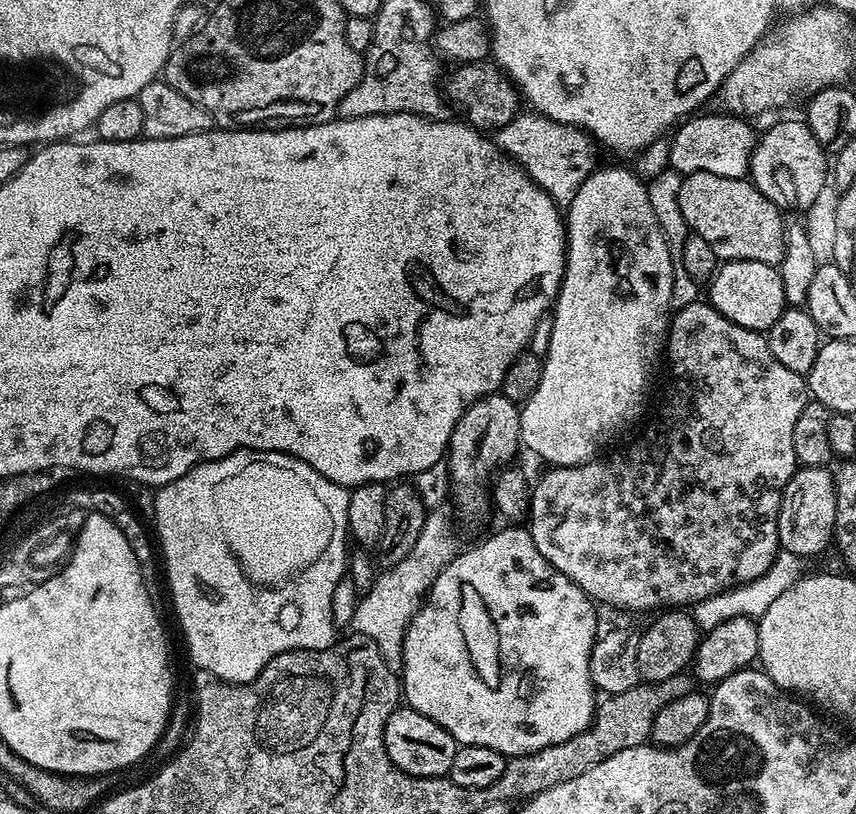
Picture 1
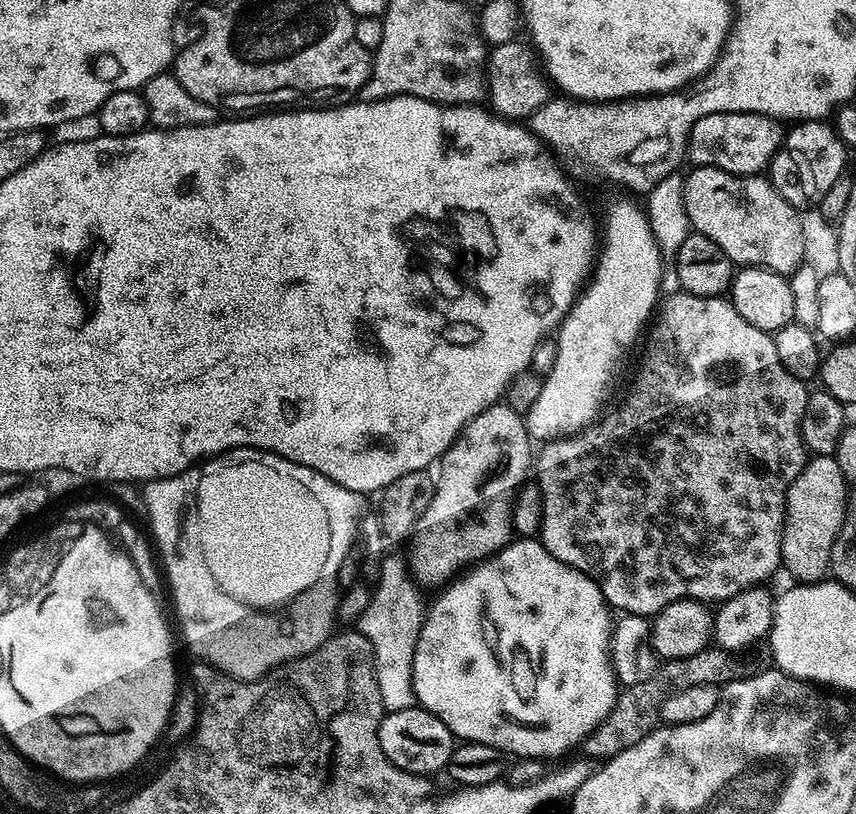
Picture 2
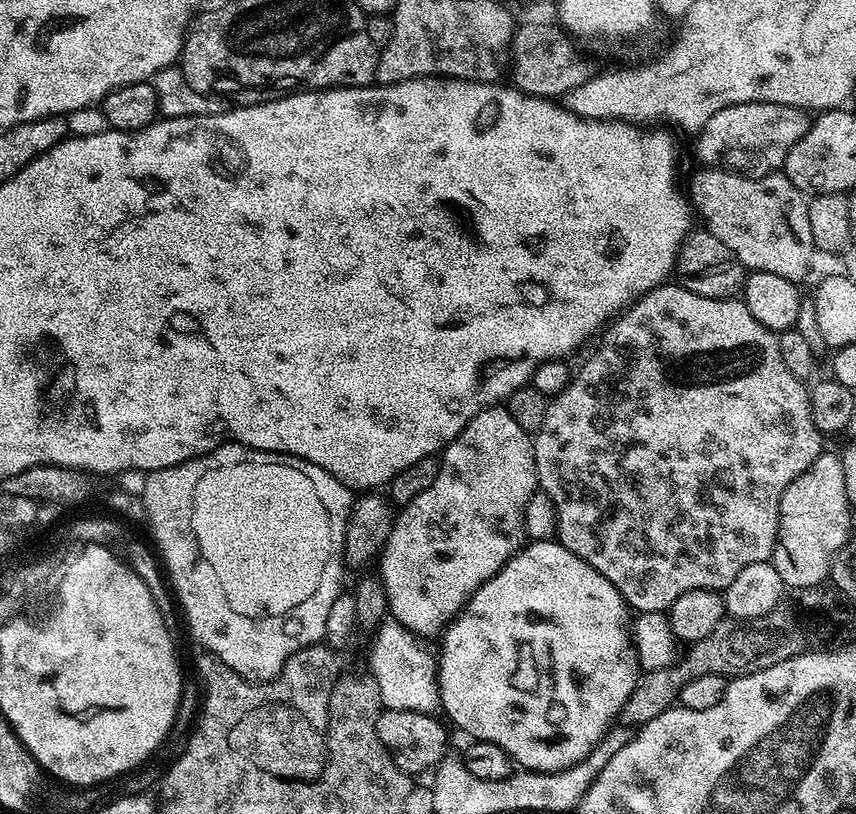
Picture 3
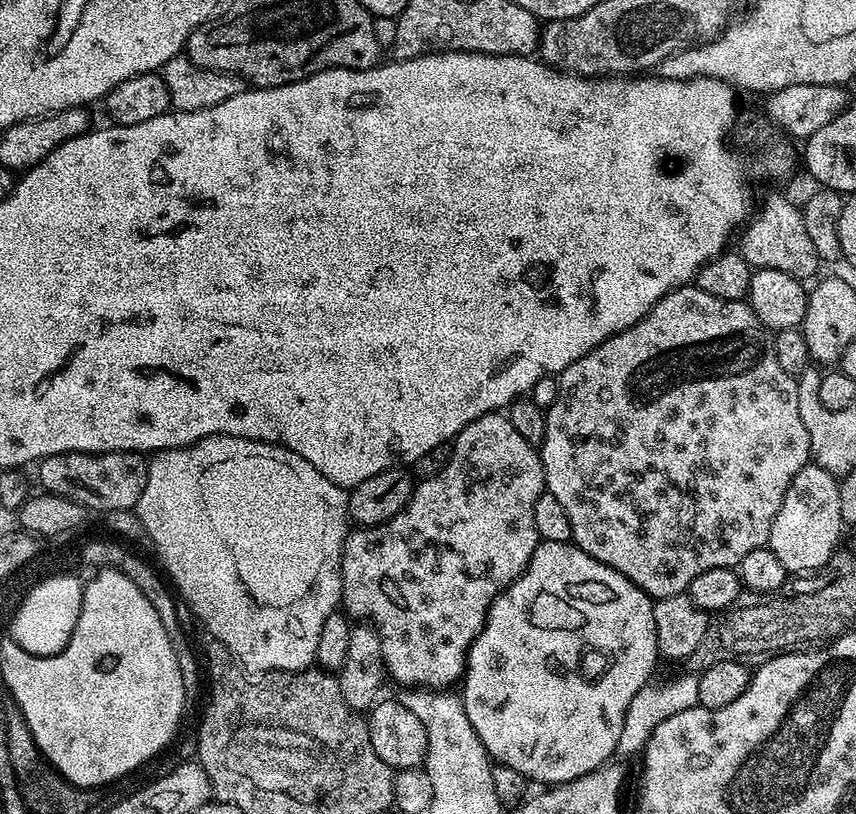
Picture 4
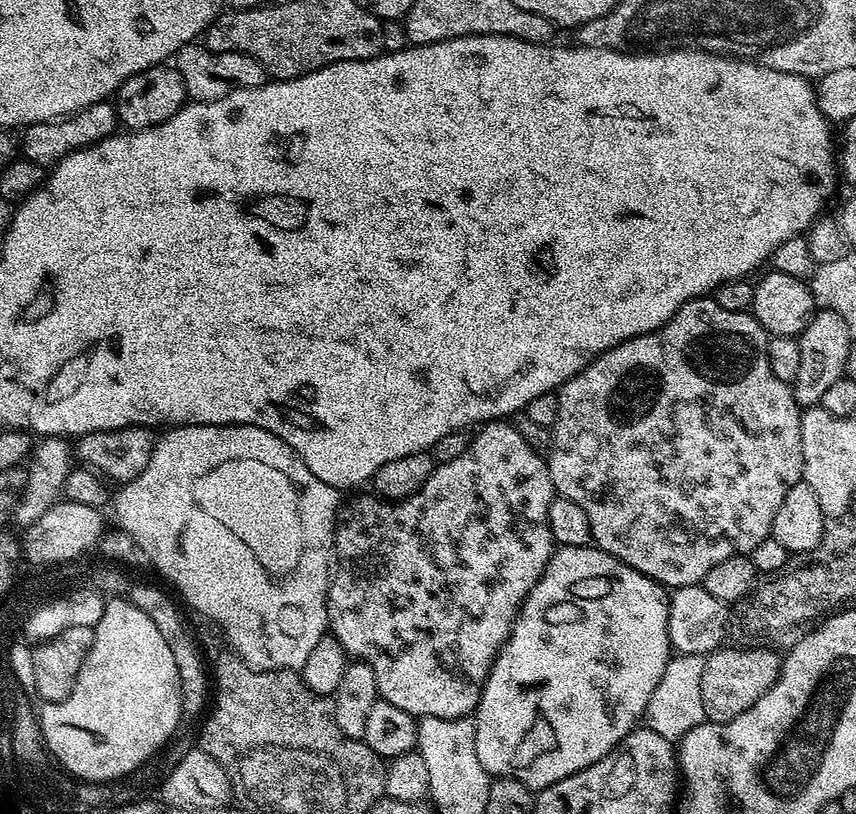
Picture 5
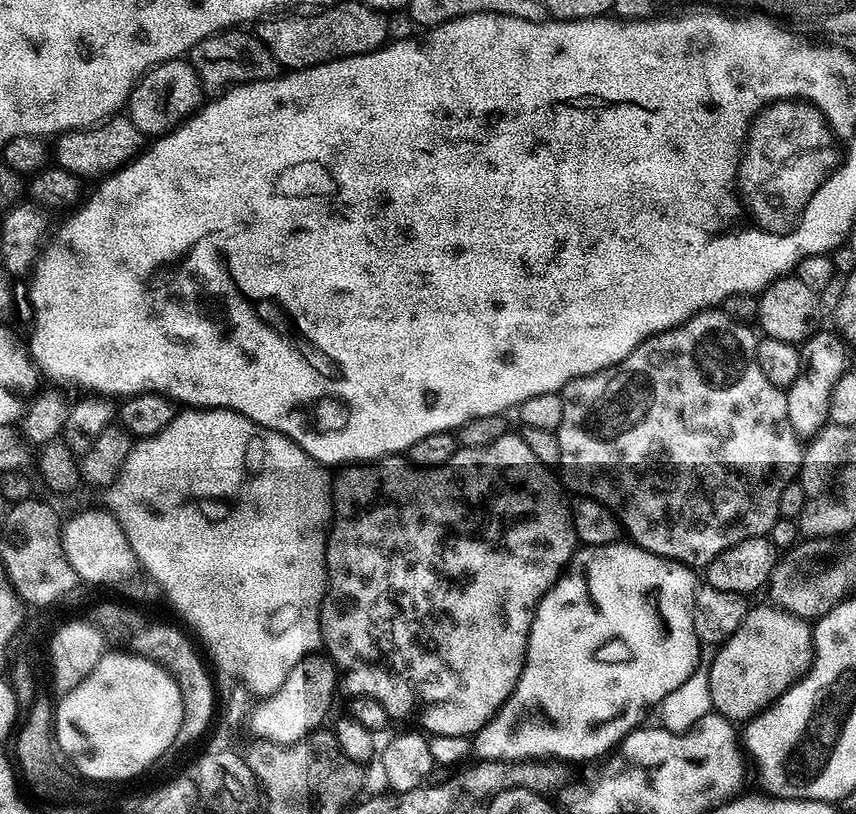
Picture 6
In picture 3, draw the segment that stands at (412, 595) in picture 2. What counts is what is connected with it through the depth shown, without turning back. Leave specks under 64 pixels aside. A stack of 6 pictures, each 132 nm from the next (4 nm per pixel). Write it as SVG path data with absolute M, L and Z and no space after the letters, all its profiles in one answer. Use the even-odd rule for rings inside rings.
M384 622L374 632L370 674L378 682L380 702L384 708L435 713L440 708L438 660L423 648L421 641L401 624Z

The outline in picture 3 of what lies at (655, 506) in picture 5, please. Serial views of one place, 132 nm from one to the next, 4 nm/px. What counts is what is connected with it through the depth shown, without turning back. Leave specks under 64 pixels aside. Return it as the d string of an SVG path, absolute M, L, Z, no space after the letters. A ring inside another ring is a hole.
M665 282L652 288L636 303L625 308L603 329L596 353L579 369L562 394L551 397L542 422L542 430L534 434L532 449L536 463L536 482L554 502L558 514L556 535L558 543L566 546L570 554L578 554L582 562L594 566L602 578L610 581L622 594L629 609L641 612L667 613L672 603L686 590L714 590L720 592L745 566L754 562L769 562L776 545L778 518L782 494L814 458L825 451L825 437L810 418L809 385L794 378L782 363L778 350L777 333L771 332L745 306L743 299L702 298L686 290L679 282Z

